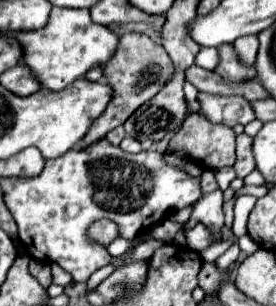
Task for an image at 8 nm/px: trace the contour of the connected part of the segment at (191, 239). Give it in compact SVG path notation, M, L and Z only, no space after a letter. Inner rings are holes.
M198 225L194 229L188 229L186 237L188 237L188 247L194 249L194 251L202 251L202 249L212 245L212 239L210 239L212 233L208 231L208 227L202 227L202 225Z

